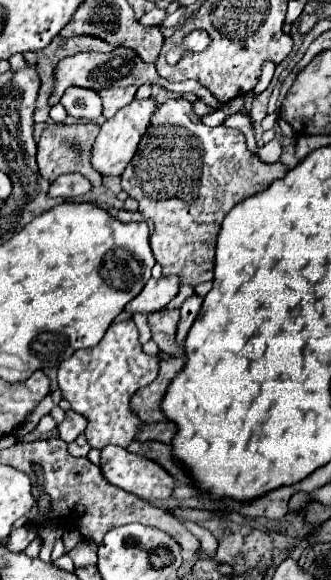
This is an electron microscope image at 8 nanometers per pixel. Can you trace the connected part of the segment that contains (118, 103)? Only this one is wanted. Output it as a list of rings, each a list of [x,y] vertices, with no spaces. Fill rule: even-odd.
[[[128,86],[128,88],[104,88],[100,92],[100,98],[104,102],[104,116],[110,118],[114,116],[122,106],[126,106],[130,100],[134,100],[136,94],[136,86]]]

